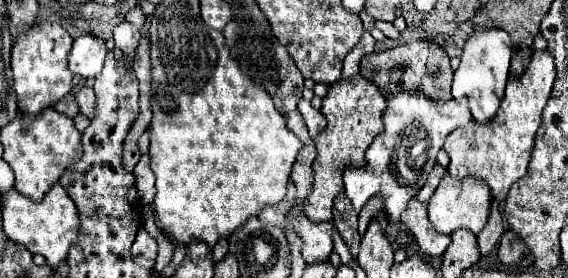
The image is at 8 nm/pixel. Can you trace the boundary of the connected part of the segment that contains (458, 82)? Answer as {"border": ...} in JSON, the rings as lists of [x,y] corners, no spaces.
{"border":[[[487,30],[487,32],[473,32],[467,40],[461,64],[455,70],[453,78],[453,98],[461,100],[463,96],[469,100],[469,110],[475,122],[485,124],[491,122],[499,110],[499,104],[505,94],[505,84],[509,78],[509,58],[511,58],[511,38],[503,30]]]}

